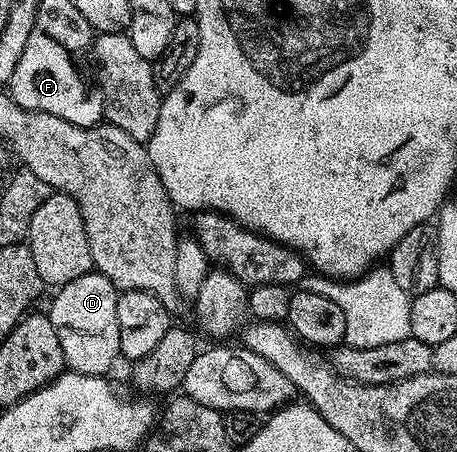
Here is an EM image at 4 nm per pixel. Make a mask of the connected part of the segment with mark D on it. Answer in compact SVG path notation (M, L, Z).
M90 272L71 280L60 287L47 307L55 336L63 348L66 367L78 374L105 376L110 372L113 361L119 358L119 312L117 311L118 289L107 280L107 276Z

